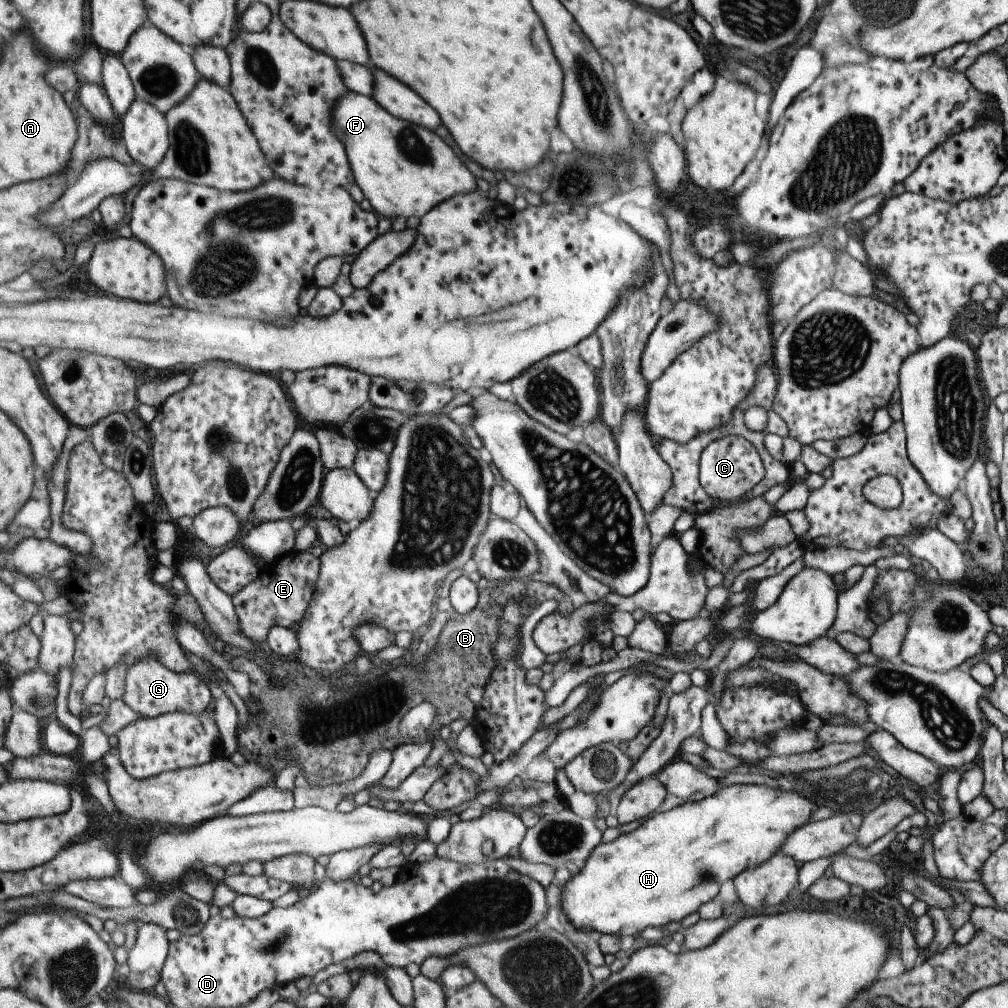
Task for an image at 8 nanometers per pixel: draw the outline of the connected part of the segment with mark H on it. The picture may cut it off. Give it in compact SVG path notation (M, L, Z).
M757 784L729 785L720 788L698 801L688 801L687 803L677 805L665 812L654 814L651 818L646 819L643 824L627 832L627 834L618 835L612 842L599 843L591 850L591 854L589 854L579 872L563 884L559 908L561 908L563 916L569 920L569 924L571 924L573 928L587 931L595 937L603 934L613 934L613 936L617 935L619 937L635 937L643 928L647 928L647 926L657 926L657 928L659 928L659 926L665 926L665 924L669 924L669 922L679 922L684 916L697 912L698 908L703 903L711 901L716 896L719 886L721 886L725 880L731 880L735 874L738 875L748 868L759 866L761 862L767 860L767 858L771 858L776 852L779 852L781 844L785 842L785 838L787 838L795 828L807 824L810 814L815 810L817 810L815 801L805 798L805 796L793 790L771 788Z

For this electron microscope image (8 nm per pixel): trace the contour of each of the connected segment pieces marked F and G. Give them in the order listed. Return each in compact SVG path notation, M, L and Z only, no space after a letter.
M351 90L331 108L331 132L343 144L353 184L357 185L363 198L367 199L379 218L393 220L397 216L420 217L451 196L469 194L477 189L476 178L463 166L457 154L433 132L389 116L377 102Z
M147 656L139 662L133 662L126 670L125 684L121 698L131 710L145 718L157 718L170 712L199 714L212 706L211 690L201 682L195 672L171 672L153 656Z

